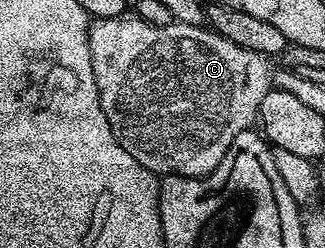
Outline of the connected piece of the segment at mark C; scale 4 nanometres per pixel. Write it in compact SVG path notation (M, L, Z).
M120 17L117 19L97 19L89 26L89 47L91 60L93 61L93 77L97 81L97 89L101 97L101 109L117 137L117 141L127 150L141 165L145 165L150 171L154 171L156 176L164 175L190 175L192 177L202 177L209 174L225 157L229 145L233 145L233 137L237 133L248 130L258 120L261 101L265 101L265 93L273 87L273 66L272 60L268 56L241 49L241 45L233 45L225 37L221 37L216 31L208 29L206 26L194 27L174 21L167 21L164 27L158 27L155 23L146 23L143 19L127 19Z

